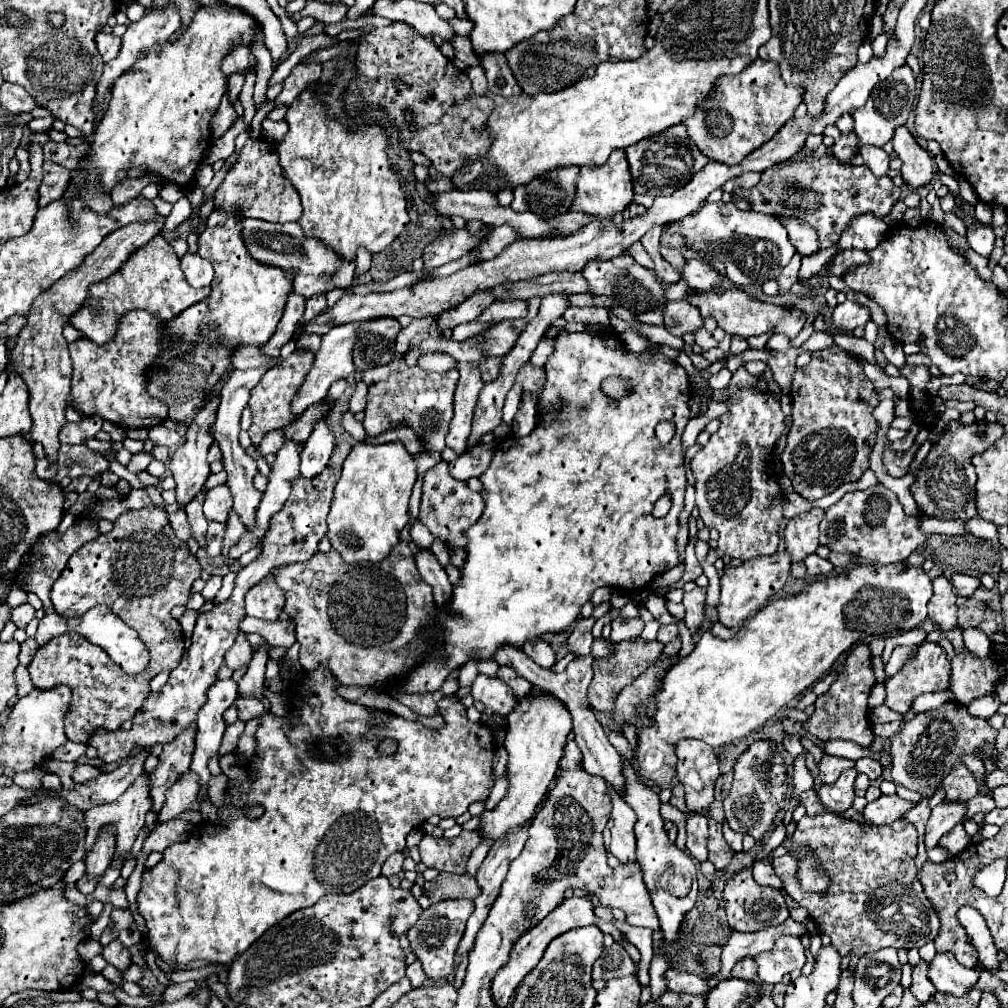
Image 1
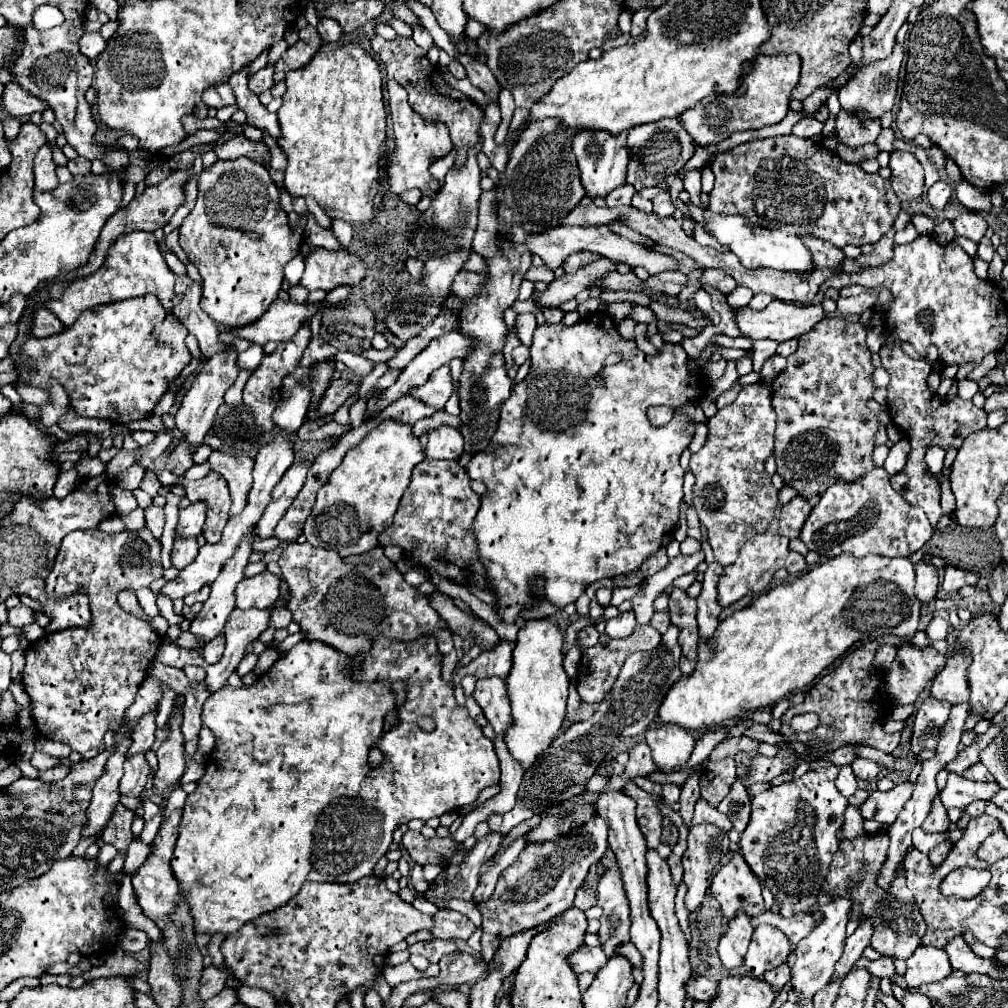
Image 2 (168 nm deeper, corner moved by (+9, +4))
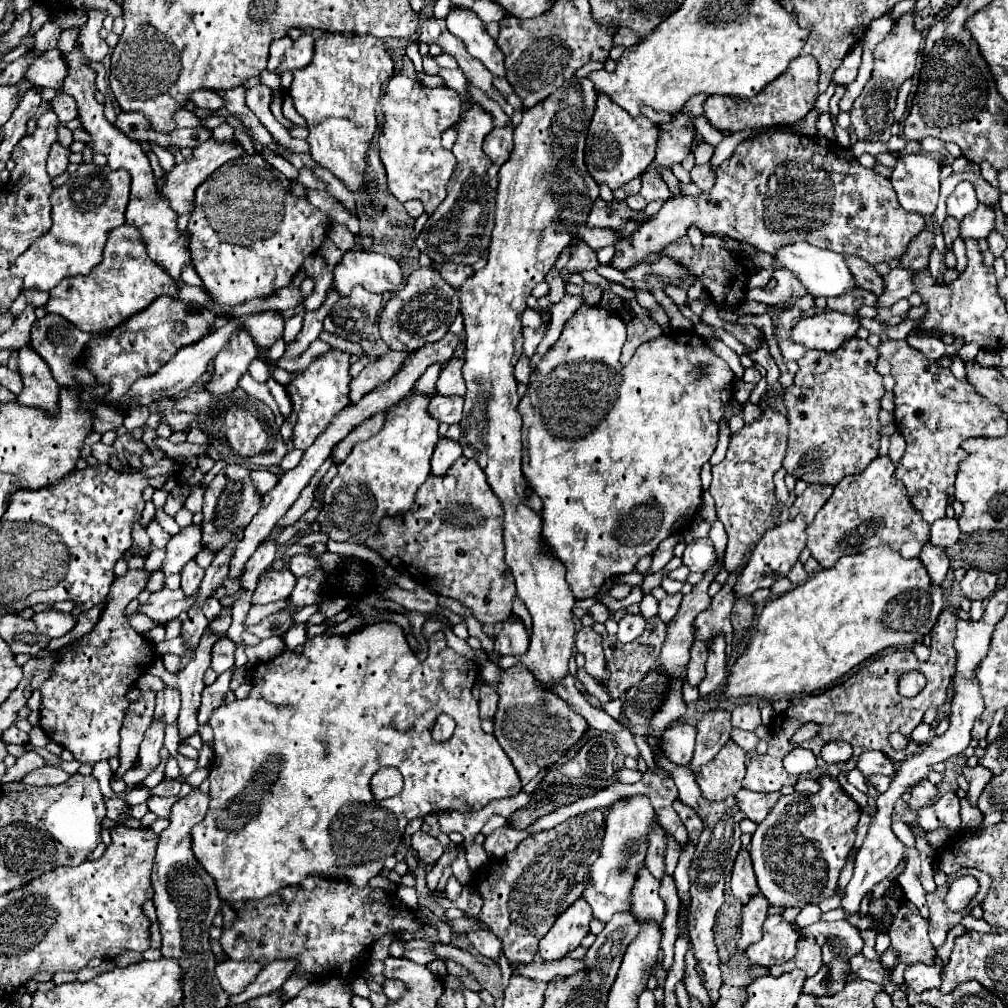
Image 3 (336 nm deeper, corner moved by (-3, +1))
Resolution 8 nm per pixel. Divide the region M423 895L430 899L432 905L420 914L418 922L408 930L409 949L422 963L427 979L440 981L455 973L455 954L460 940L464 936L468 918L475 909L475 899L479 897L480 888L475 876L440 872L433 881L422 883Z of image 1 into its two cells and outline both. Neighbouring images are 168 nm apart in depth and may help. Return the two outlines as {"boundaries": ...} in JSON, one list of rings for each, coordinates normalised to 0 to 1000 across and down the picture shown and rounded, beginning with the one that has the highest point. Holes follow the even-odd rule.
{"boundaries":[[[[437,865],[430,874],[419,876],[420,888],[427,892],[429,897],[441,893],[461,892],[471,895],[475,890],[476,881],[471,869]]],[[[453,892],[441,893],[429,897],[417,907],[415,915],[405,923],[406,941],[414,948],[414,953],[419,955],[424,971],[437,973],[451,965],[451,946],[456,933],[460,929],[464,911],[471,902],[471,895]]]]}

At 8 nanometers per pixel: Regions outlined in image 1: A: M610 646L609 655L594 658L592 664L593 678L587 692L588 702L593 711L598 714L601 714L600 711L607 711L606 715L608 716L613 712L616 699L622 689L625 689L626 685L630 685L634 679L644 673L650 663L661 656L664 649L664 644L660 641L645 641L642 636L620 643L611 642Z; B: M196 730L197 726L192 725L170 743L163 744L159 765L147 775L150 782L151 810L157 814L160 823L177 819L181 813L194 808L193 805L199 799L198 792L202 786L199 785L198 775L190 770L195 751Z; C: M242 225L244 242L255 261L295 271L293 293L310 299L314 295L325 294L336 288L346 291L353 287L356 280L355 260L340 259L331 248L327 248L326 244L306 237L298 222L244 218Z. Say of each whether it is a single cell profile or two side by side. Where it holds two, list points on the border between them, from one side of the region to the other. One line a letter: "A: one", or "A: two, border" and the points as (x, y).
A: one
B: two, border (190, 772), (186, 772), (164, 794), (164, 803), (158, 814)
C: one

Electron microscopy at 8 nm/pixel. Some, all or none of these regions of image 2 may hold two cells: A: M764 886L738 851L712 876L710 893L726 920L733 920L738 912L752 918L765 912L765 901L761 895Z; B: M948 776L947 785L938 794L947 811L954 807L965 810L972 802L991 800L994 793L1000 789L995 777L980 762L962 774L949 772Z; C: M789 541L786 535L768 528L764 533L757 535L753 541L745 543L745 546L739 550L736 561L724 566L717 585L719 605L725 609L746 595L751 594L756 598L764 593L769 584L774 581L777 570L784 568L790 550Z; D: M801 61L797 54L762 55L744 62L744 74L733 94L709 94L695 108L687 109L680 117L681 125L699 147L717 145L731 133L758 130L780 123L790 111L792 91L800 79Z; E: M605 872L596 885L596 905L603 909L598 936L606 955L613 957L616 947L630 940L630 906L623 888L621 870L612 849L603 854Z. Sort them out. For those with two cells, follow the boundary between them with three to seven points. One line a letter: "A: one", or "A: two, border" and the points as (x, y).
A: one
B: two, border (961, 775), (975, 781), (994, 782)
C: one
D: one
E: one

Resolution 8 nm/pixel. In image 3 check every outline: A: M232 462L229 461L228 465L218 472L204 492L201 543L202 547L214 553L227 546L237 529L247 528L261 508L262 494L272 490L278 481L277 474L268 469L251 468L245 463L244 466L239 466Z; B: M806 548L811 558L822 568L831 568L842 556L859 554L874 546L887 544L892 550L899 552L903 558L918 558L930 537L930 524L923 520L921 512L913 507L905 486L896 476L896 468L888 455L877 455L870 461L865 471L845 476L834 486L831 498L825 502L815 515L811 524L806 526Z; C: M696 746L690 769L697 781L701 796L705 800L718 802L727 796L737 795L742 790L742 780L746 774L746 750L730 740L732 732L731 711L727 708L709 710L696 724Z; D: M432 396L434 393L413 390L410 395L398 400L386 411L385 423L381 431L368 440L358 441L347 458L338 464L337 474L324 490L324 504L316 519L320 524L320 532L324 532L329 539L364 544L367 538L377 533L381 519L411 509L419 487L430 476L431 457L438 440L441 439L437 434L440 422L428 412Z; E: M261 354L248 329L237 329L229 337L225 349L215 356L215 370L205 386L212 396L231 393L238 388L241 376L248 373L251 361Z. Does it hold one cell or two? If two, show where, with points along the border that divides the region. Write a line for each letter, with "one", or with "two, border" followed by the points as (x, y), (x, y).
A: two, border (252, 468), (249, 472), (250, 480), (261, 495)
B: one
C: two, border (729, 740), (707, 763), (699, 768), (691, 769)
D: one
E: one

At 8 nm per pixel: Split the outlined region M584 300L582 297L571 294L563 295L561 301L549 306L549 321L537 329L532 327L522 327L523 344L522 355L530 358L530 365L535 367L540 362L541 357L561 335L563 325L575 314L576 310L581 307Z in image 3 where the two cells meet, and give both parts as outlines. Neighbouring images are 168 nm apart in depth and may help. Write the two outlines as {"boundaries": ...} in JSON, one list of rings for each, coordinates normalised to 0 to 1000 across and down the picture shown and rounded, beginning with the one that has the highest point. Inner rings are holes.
{"boundaries":[[[[561,290],[555,301],[545,304],[546,313],[545,318],[543,319],[543,329],[541,329],[541,333],[539,337],[537,337],[535,344],[532,345],[533,350],[531,350],[529,356],[526,356],[526,362],[528,362],[528,364],[531,364],[534,359],[536,359],[539,351],[549,343],[557,332],[559,322],[563,319],[563,316],[570,312],[571,308],[576,305],[578,300],[577,295],[568,294]]],[[[543,319],[540,320],[538,324],[534,324],[533,326],[528,324],[518,324],[518,352],[523,353],[523,355],[529,356],[529,353],[531,353],[531,350],[533,350],[532,345],[535,344],[537,337],[539,337],[541,329],[543,329],[543,325]]]]}

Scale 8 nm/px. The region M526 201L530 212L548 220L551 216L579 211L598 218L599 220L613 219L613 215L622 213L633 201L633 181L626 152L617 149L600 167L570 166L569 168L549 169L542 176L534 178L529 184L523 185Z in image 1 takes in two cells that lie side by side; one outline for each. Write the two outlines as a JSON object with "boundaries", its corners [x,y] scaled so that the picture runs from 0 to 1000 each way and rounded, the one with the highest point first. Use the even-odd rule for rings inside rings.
{"boundaries":[[[[612,148],[605,153],[605,157],[595,166],[575,167],[572,185],[570,187],[570,201],[567,209],[574,209],[593,216],[594,218],[608,217],[608,213],[617,211],[628,199],[628,180],[621,151]]],[[[573,165],[545,168],[545,171],[519,184],[526,210],[542,218],[565,210],[570,201],[574,171]]]]}

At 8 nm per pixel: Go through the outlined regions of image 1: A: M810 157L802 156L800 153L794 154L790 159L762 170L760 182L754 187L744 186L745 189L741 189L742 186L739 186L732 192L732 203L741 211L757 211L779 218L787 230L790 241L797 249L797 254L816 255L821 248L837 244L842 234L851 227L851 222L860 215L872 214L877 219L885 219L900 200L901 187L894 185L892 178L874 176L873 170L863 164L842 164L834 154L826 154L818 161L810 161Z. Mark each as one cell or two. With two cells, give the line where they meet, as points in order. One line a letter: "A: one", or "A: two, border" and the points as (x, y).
A: two, border (781, 220), (786, 217), (795, 216), (806, 222), (817, 234), (821, 247)

